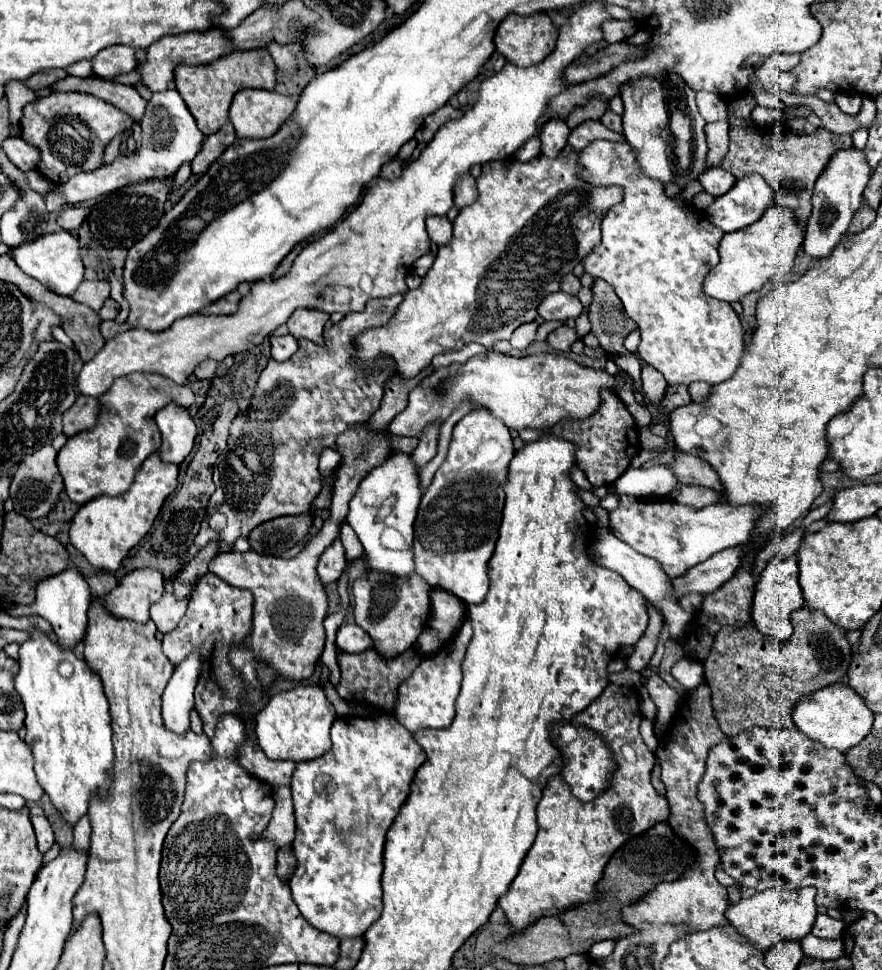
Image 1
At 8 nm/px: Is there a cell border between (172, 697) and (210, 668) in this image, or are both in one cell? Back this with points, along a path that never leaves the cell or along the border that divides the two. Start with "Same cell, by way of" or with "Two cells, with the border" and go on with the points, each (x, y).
Two cells, with the border (174, 667), (177, 667), (194, 653), (198, 653), (201, 659), (199, 681), (194, 691), (194, 709)

